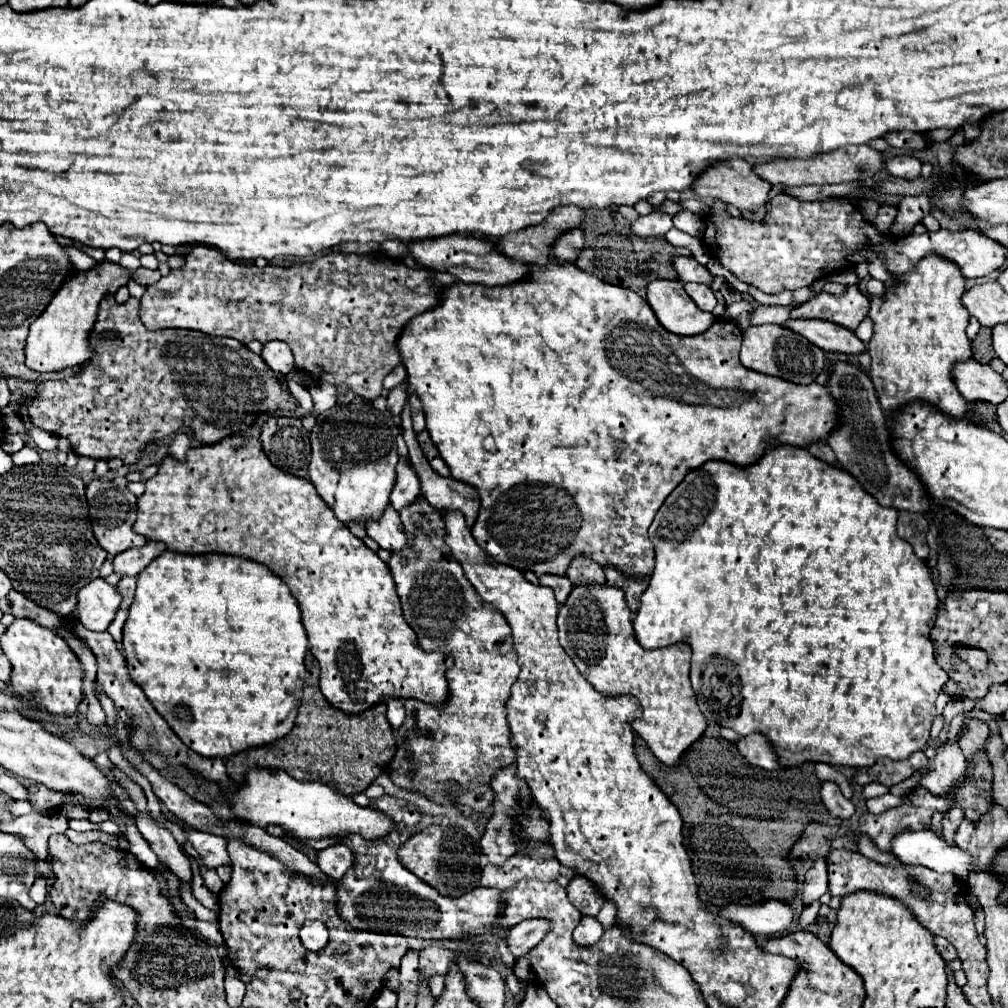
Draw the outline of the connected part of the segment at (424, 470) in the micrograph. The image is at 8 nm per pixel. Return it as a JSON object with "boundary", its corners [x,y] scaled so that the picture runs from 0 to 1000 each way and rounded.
{"boundary":[[[403,397],[403,401],[401,401],[401,409],[399,409],[399,427],[401,427],[399,433],[401,433],[403,442],[405,442],[405,454],[407,454],[411,466],[413,466],[413,470],[415,470],[415,474],[417,474],[419,492],[421,492],[421,494],[427,498],[427,502],[433,504],[435,508],[438,508],[438,506],[458,508],[460,514],[462,514],[462,518],[464,518],[464,522],[468,522],[470,516],[472,516],[472,512],[474,512],[474,504],[476,504],[476,494],[474,494],[472,484],[468,484],[466,480],[454,478],[454,476],[450,476],[450,474],[438,474],[437,470],[429,468],[425,456],[421,454],[421,450],[419,450],[419,446],[417,446],[417,442],[415,442],[413,429],[409,427],[409,415],[407,415],[407,401],[405,401],[405,397]]]}

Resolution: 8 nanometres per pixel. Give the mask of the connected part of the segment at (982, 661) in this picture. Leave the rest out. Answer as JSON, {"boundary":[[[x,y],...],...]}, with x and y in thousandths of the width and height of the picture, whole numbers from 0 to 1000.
{"boundary":[[[950,643],[948,651],[956,657],[960,657],[964,665],[976,665],[978,659],[980,659],[978,647],[972,647],[972,645],[966,645],[966,643]]]}

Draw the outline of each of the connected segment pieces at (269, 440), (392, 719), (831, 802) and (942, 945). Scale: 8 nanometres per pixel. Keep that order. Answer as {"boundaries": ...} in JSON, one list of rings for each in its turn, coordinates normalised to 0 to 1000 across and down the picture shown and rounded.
{"boundaries":[[[[268,413],[260,423],[258,438],[266,456],[274,464],[298,474],[306,474],[308,435],[296,415]]],[[[389,692],[389,694],[383,696],[383,700],[385,700],[383,712],[385,712],[387,720],[389,720],[391,724],[395,724],[397,718],[401,716],[401,700],[399,700],[399,694],[397,694],[397,692]]],[[[817,776],[813,790],[815,790],[815,796],[821,802],[823,810],[841,813],[847,808],[847,798],[835,790],[833,782],[827,776]]],[[[927,929],[927,938],[929,938],[931,946],[933,946],[938,954],[948,952],[948,940],[944,940],[940,933],[937,933],[937,931],[933,929]]]]}

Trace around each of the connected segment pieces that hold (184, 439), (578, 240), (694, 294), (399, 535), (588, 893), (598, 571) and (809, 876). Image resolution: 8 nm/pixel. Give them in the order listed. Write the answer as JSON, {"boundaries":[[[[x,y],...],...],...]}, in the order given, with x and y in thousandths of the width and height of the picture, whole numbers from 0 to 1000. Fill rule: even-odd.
{"boundaries":[[[[175,431],[175,435],[171,437],[171,440],[169,440],[169,444],[167,444],[167,452],[171,452],[171,454],[177,456],[177,458],[183,458],[187,444],[188,444],[188,433],[185,433],[185,431]]],[[[567,228],[567,230],[558,232],[550,240],[548,250],[550,250],[550,256],[554,262],[569,262],[577,246],[579,246],[579,230]]],[[[679,282],[679,288],[690,300],[692,306],[696,306],[700,310],[708,308],[710,296],[708,296],[708,290],[704,288],[704,284],[700,284],[700,282]]],[[[389,500],[383,502],[381,510],[375,516],[365,516],[361,520],[361,524],[363,524],[363,530],[369,536],[373,536],[377,544],[383,544],[387,548],[393,544],[399,544],[403,540],[403,532],[401,532],[399,520],[397,520],[397,512]]],[[[569,869],[565,873],[565,877],[562,879],[562,887],[565,897],[571,899],[579,909],[591,909],[599,897],[591,881],[587,881],[587,877],[583,877],[583,873],[579,873],[577,869]]],[[[571,556],[567,563],[563,563],[563,573],[569,581],[599,581],[599,565],[587,556]]],[[[819,849],[810,851],[810,861],[800,865],[800,875],[796,879],[796,891],[800,897],[812,893],[821,883],[821,855]]]]}

